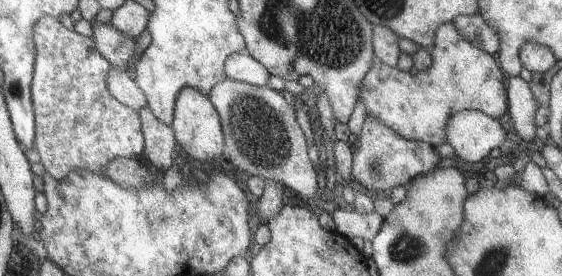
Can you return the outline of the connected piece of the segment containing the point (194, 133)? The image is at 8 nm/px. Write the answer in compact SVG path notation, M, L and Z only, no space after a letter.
M185 86L178 93L176 102L176 112L172 127L175 132L176 142L182 146L182 149L188 156L205 163L214 164L214 156L222 152L224 148L224 137L222 136L222 124L220 124L220 115L218 109L210 102L209 95L202 94L202 91L196 90L191 86Z

